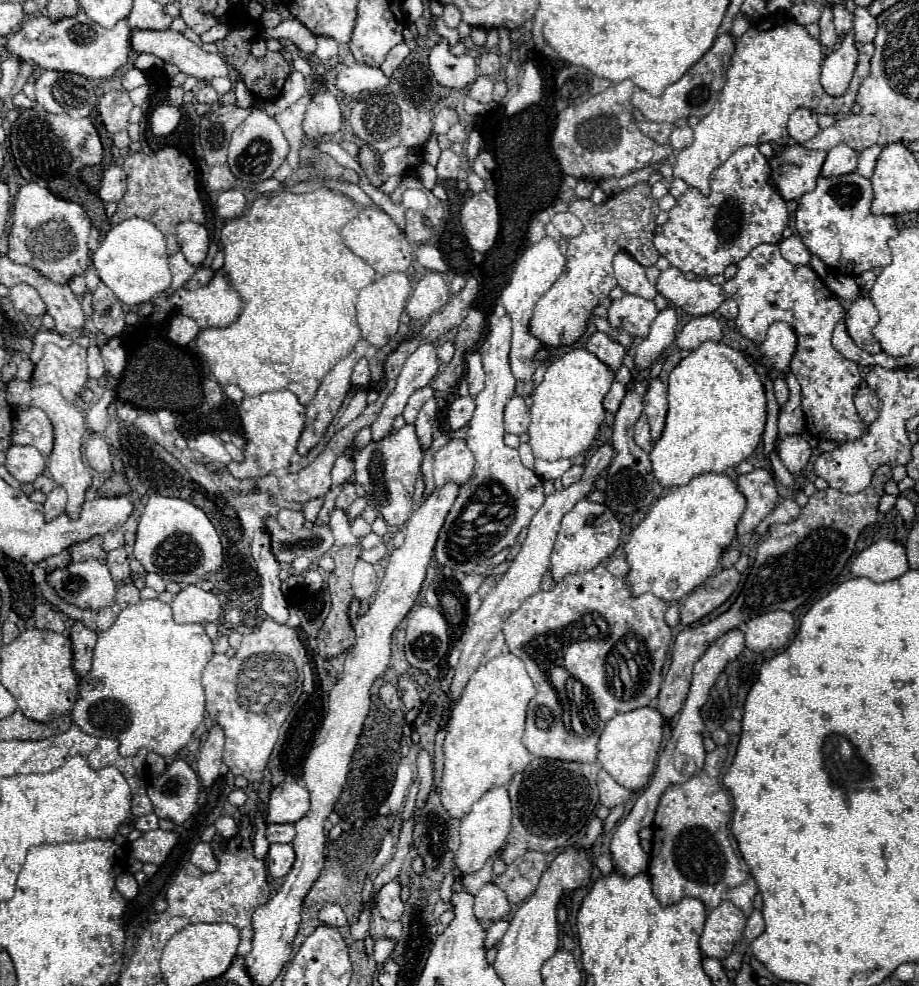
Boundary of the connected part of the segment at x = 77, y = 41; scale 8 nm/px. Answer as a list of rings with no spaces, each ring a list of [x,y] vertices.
[[[78,12],[76,16],[58,22],[52,22],[48,16],[34,16],[22,24],[22,30],[18,30],[14,36],[8,38],[6,48],[22,62],[34,60],[40,68],[58,72],[76,72],[86,78],[110,78],[120,66],[128,62],[132,54],[130,36],[132,28],[128,26],[126,20],[106,30],[94,24],[84,12]]]

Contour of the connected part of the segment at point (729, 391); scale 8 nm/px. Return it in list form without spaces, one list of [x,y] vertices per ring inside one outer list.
[[[704,342],[692,350],[668,378],[668,414],[650,462],[664,488],[688,484],[704,472],[726,472],[746,460],[758,446],[766,426],[766,394],[752,364],[722,342]]]

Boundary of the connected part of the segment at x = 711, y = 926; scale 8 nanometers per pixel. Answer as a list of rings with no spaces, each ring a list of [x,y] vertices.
[[[722,902],[706,918],[700,950],[704,956],[718,960],[730,956],[734,944],[742,938],[744,926],[746,918],[740,908],[736,908],[732,902]]]

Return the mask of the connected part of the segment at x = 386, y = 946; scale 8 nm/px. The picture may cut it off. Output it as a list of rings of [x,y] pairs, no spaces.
[[[376,940],[374,944],[374,960],[376,964],[384,964],[388,958],[390,958],[390,952],[394,948],[394,942],[392,940]]]

